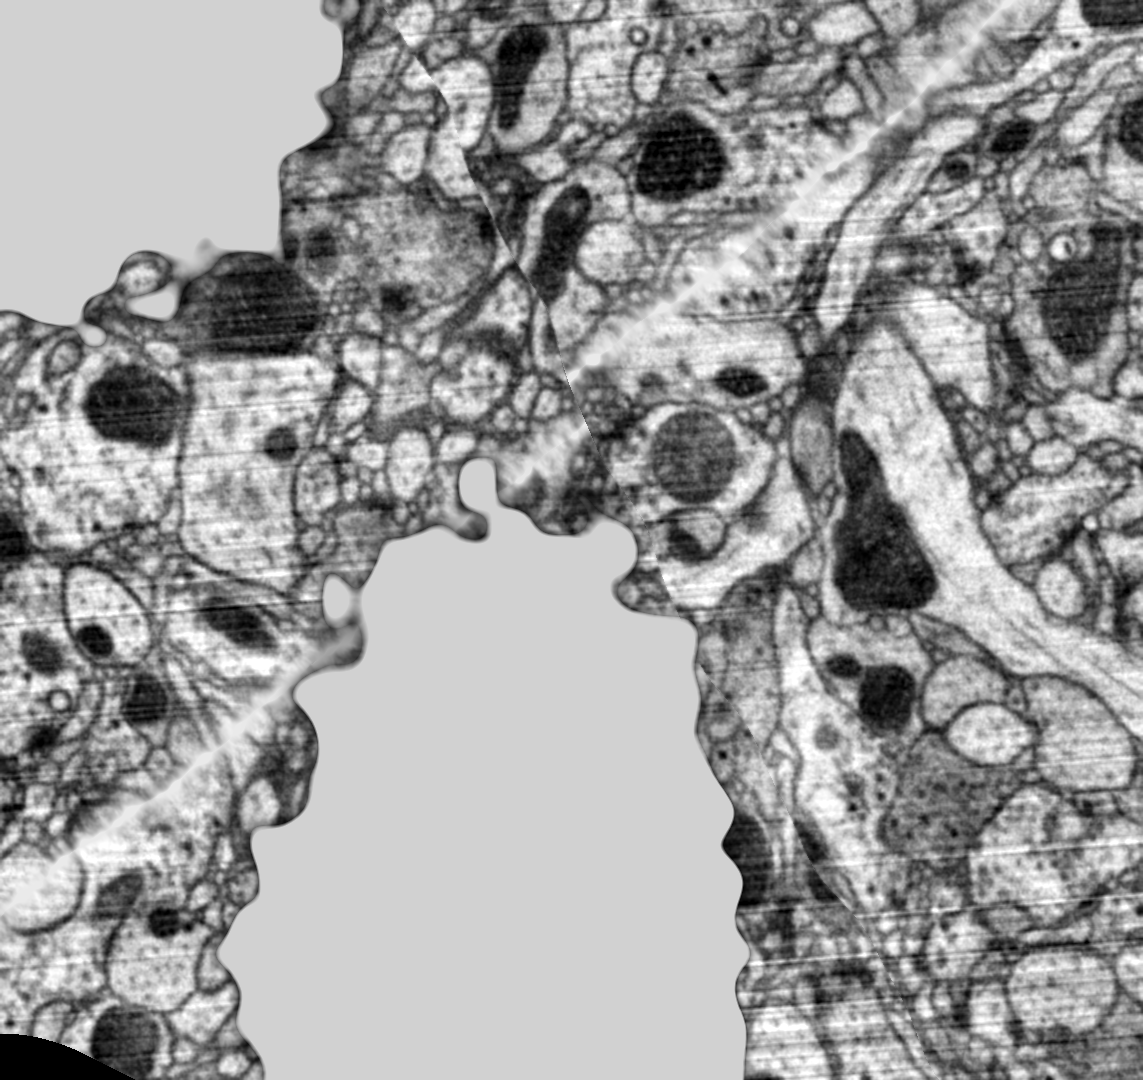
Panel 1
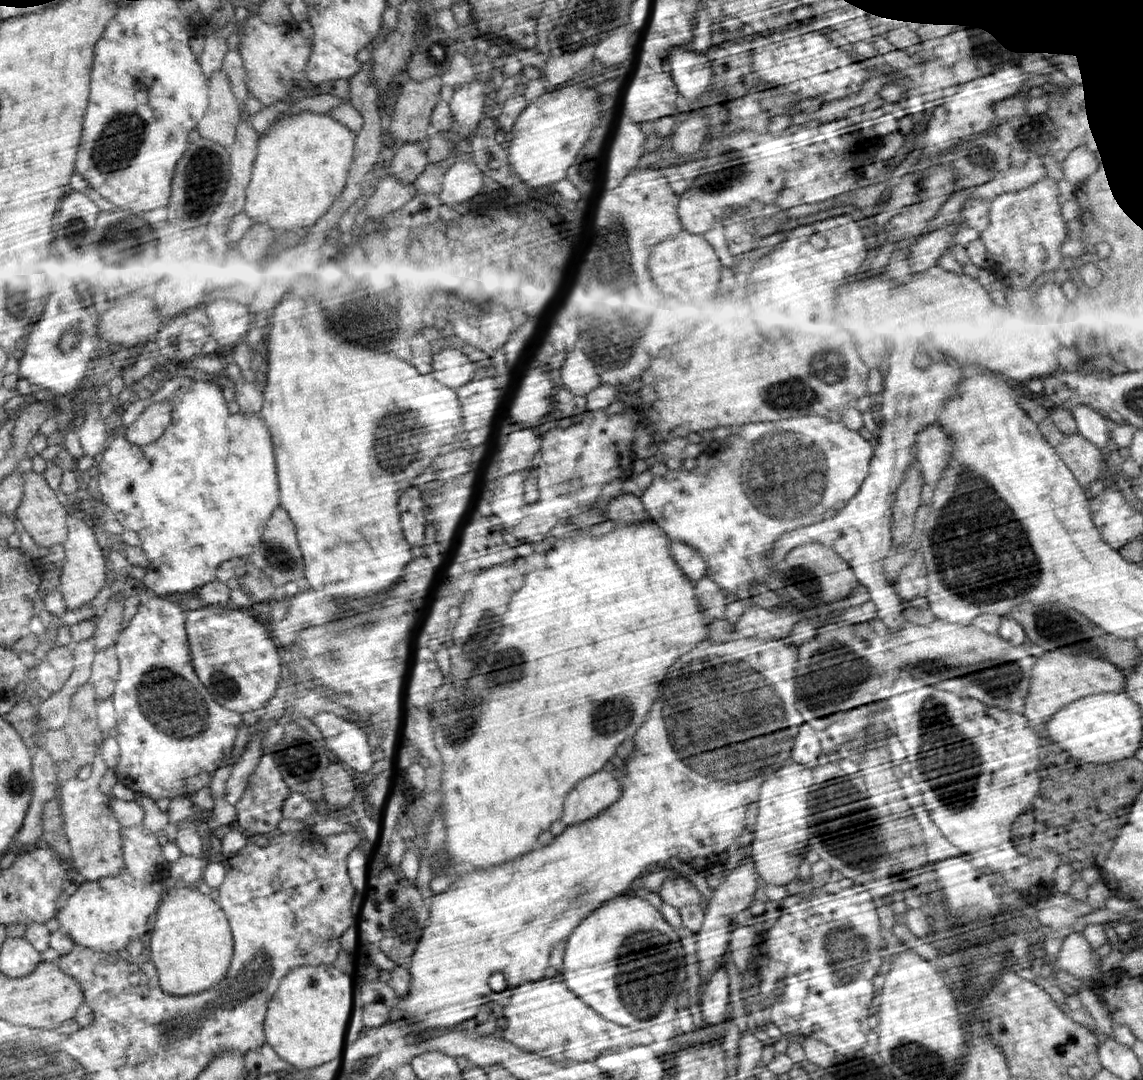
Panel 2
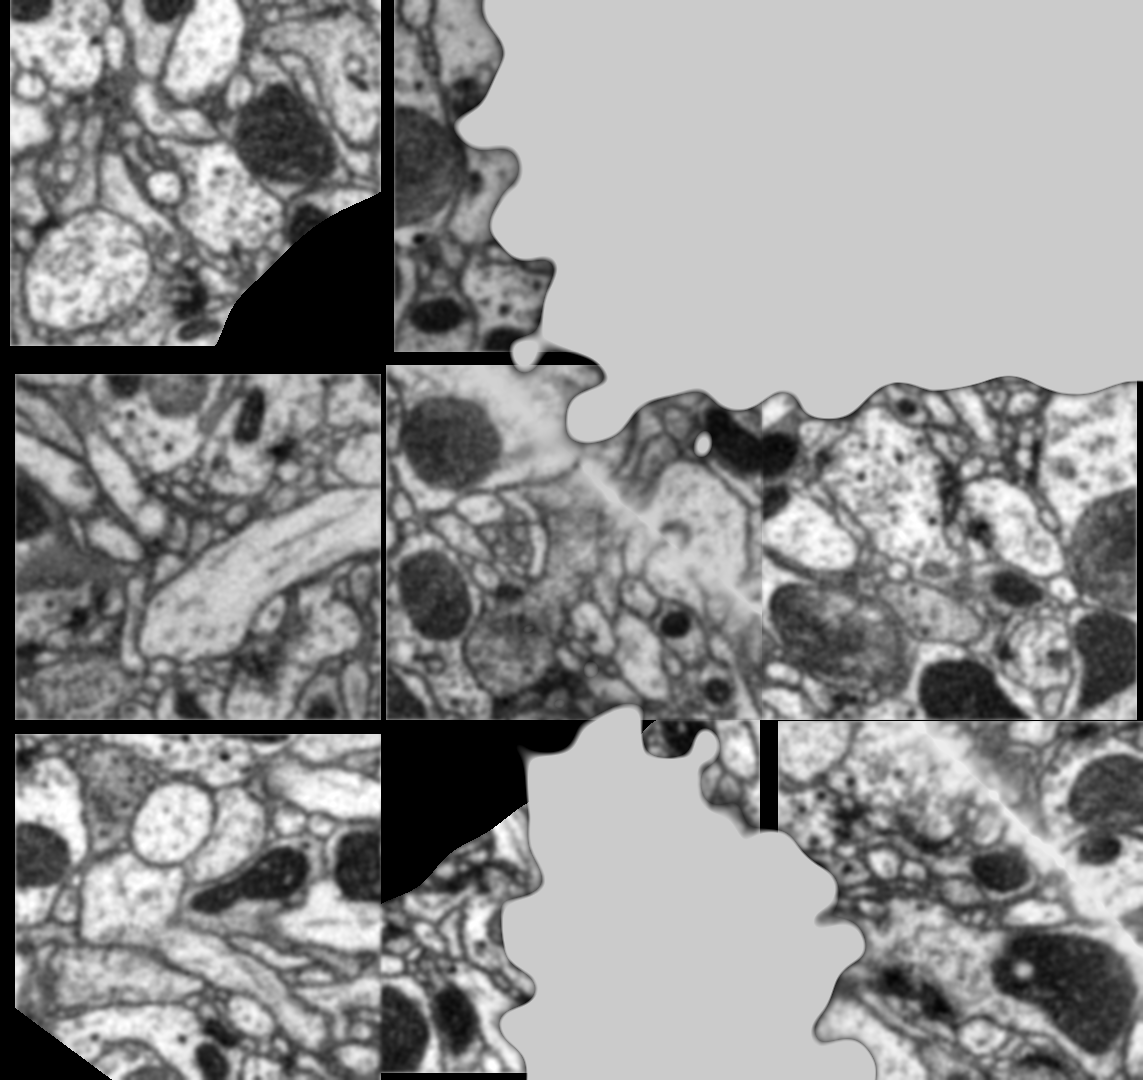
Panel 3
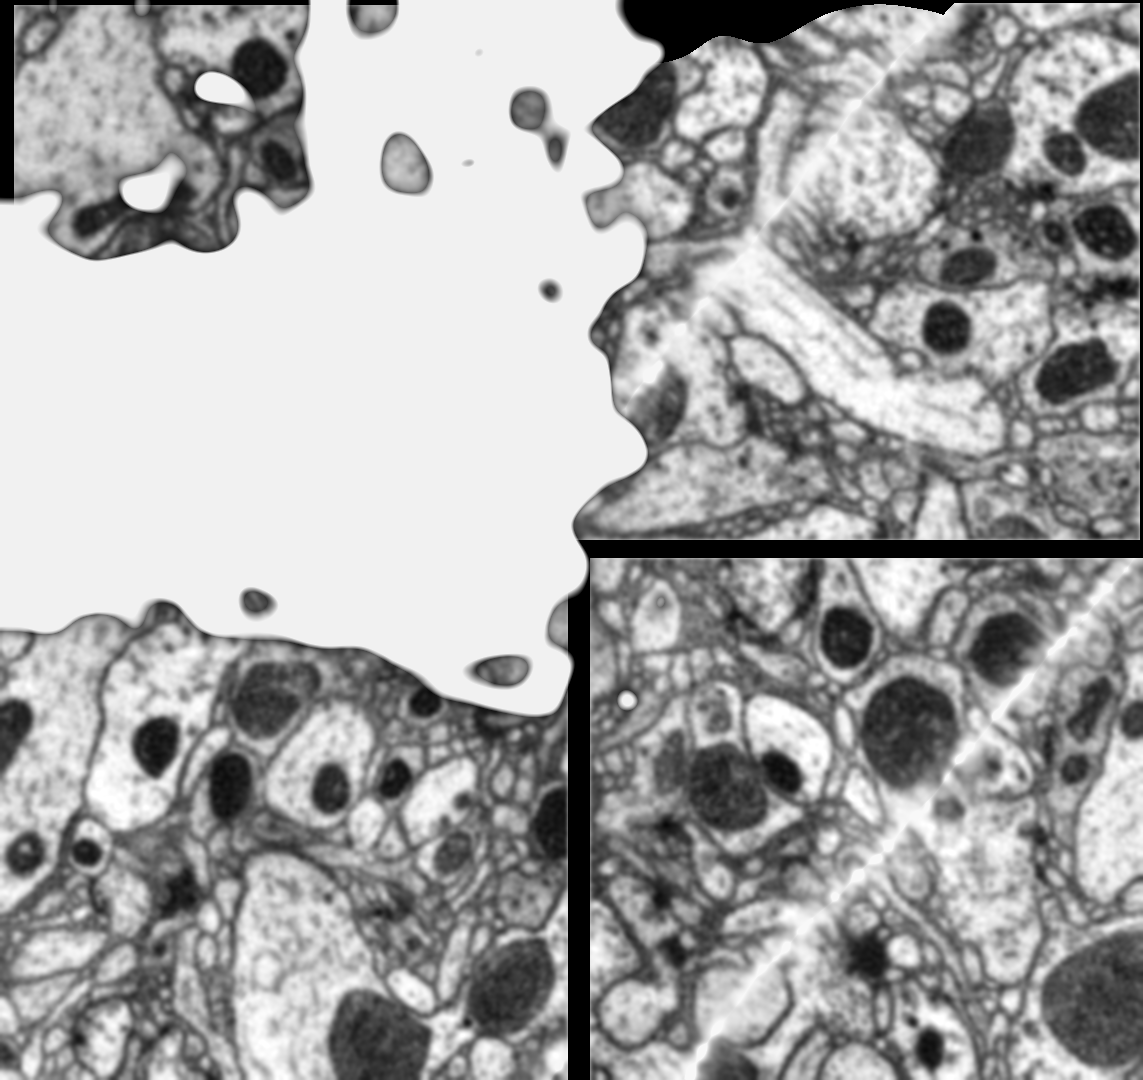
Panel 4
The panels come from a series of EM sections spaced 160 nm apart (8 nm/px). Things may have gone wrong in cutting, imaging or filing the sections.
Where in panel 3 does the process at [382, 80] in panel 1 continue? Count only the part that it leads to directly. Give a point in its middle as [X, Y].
[680, 630]

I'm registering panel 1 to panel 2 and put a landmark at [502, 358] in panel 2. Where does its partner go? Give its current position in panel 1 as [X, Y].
[393, 344]

